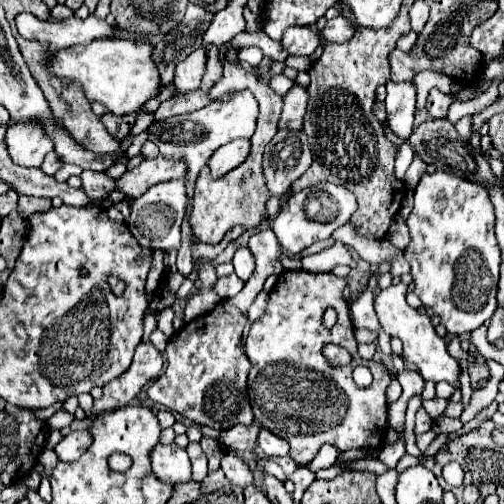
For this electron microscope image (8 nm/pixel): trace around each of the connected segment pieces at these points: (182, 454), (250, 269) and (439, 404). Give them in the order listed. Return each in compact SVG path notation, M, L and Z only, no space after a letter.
M158 443L158 447L150 451L150 461L154 475L166 483L176 485L178 481L180 483L190 481L190 459L188 453L178 445Z
M242 247L234 255L234 273L240 279L248 279L254 273L254 257L248 247Z
M436 397L436 399L424 401L424 403L422 403L422 407L428 411L428 415L430 415L432 419L436 419L436 417L440 417L440 415L444 413L444 409L446 409L446 399Z

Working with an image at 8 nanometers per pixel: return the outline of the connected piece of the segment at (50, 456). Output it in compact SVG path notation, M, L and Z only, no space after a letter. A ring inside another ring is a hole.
M44 449L44 451L42 451L42 455L40 455L42 473L50 477L50 475L52 475L52 469L56 467L56 463L58 463L58 457L56 457L56 453L54 453L52 449Z

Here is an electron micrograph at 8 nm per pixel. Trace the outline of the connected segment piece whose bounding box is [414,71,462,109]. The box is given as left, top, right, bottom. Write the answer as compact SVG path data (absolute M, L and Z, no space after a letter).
M422 71L422 73L418 73L414 77L414 83L416 83L416 91L418 91L418 103L416 103L418 109L426 107L428 93L434 87L436 89L444 89L444 93L458 93L462 89L462 83L450 79L448 75L436 73L436 71Z

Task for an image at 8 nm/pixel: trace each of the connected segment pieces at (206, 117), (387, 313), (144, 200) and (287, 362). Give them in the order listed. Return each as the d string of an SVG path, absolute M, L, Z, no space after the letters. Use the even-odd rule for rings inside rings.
M246 89L246 91L234 93L228 101L212 101L198 111L168 117L164 121L154 121L150 127L150 141L156 143L162 157L186 161L188 167L192 169L190 171L192 179L196 179L202 165L208 163L208 159L212 157L212 153L218 147L222 147L224 143L234 141L238 137L250 139L254 135L258 115L258 102L253 94Z
M398 283L398 285L390 285L382 291L378 291L374 295L374 311L378 315L378 321L382 325L382 329L392 335L392 337L398 337L404 345L404 357L408 363L414 363L418 365L420 369L420 375L426 379L426 381L448 381L448 383L458 383L458 373L460 373L460 367L458 367L458 361L446 351L446 341L442 337L436 335L434 331L434 325L430 321L430 317L426 313L420 313L418 309L410 307L408 301L406 301L406 291L408 291L408 285L404 283Z
M184 179L168 181L168 183L158 183L150 187L144 195L138 199L130 201L130 219L126 225L130 227L130 233L138 239L142 247L148 249L178 249L180 247L180 223L184 219L186 211L186 189L184 189Z
M284 271L274 289L270 291L268 307L266 311L252 323L248 339L246 339L246 355L252 363L250 375L248 375L248 397L252 403L254 419L260 421L268 431L274 435L286 439L290 443L290 457L296 465L308 465L320 447L324 443L336 445L342 451L348 449L362 449L366 447L368 451L380 449L384 437L386 437L386 427L388 427L388 403L386 403L386 387L390 385L392 377L388 375L386 367L376 363L376 361L362 361L356 355L356 339L354 339L354 325L350 319L350 309L348 303L342 297L344 287L348 285L346 279L338 279L332 273L308 273L308 271ZM326 307L334 307L338 313L338 321L332 329L326 329L322 325L322 315ZM334 343L352 353L352 363L346 367L336 367L330 365L324 359L324 345ZM356 365L364 365L372 371L374 381L370 387L360 389L352 381L352 369Z

